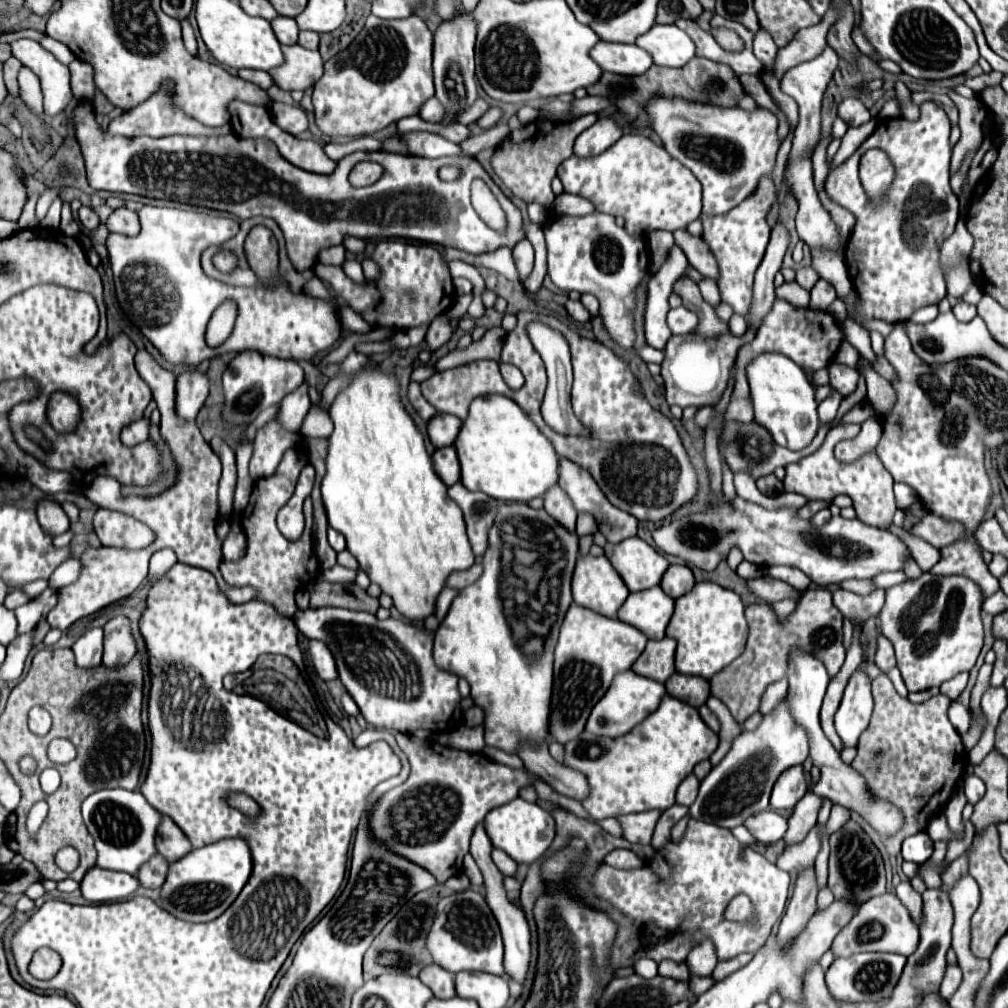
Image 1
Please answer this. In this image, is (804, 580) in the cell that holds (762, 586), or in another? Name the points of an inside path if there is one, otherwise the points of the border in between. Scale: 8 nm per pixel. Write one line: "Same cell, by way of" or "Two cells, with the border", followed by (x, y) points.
Two cells, with the border (764, 575), (788, 583), (788, 585), (791, 585), (795, 590), (797, 590), (798, 593)

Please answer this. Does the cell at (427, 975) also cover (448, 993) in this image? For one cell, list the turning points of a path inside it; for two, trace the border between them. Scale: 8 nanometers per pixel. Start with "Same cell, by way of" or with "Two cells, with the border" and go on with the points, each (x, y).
Same cell, by way of (447, 982)

